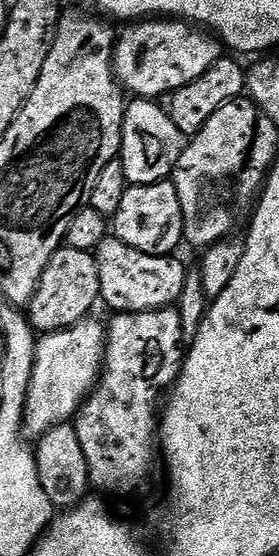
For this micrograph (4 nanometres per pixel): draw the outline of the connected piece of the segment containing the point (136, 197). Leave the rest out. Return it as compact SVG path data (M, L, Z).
M173 180L157 181L151 185L130 185L124 191L120 211L112 218L113 236L120 238L128 247L144 251L148 255L165 257L183 244L184 219L180 207L180 195L176 195Z

